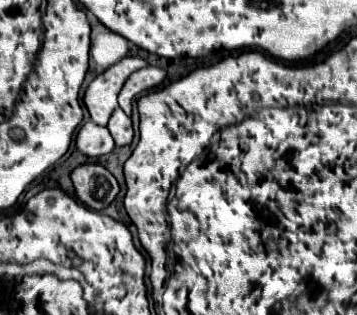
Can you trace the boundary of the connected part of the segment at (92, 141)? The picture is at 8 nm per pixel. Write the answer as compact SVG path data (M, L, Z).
M95 122L83 124L83 128L77 134L75 144L77 144L77 150L87 156L103 156L115 148L115 142L109 134L109 128L97 126Z

